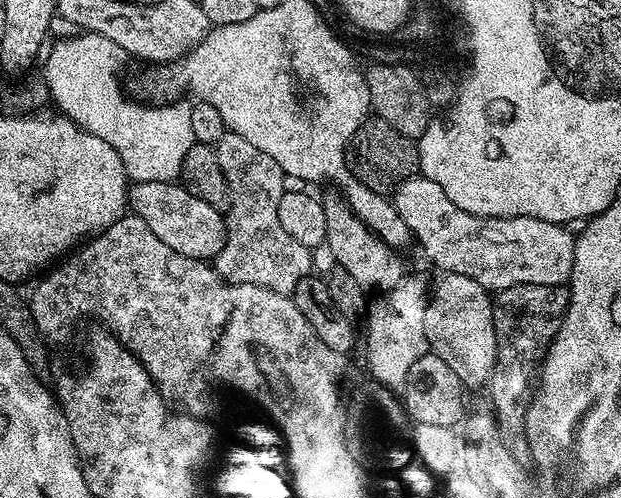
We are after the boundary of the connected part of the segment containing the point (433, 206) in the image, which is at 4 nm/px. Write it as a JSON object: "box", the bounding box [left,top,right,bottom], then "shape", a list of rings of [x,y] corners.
{"box":[391,173,575,293],"shape":[[[418,173],[413,178],[403,181],[392,192],[391,202],[393,207],[403,217],[410,236],[421,242],[425,255],[437,267],[442,267],[442,272],[450,275],[471,277],[471,281],[479,281],[486,291],[496,293],[503,289],[511,289],[511,285],[555,285],[556,287],[568,284],[571,269],[575,261],[575,235],[568,226],[539,221],[535,217],[479,217],[459,209],[435,181],[425,178]]]}

